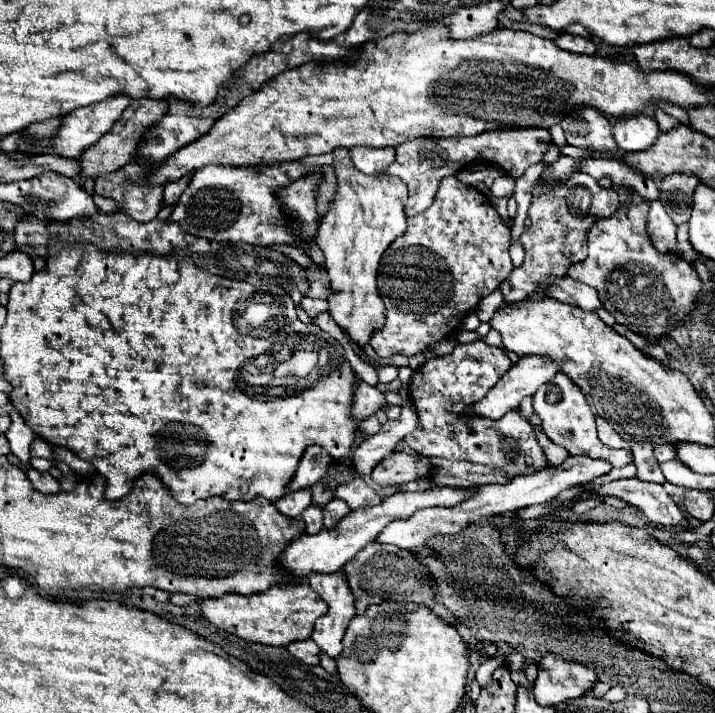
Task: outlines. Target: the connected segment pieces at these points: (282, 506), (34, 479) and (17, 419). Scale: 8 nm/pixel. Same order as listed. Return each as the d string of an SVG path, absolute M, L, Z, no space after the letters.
M300 489L300 491L292 491L286 493L284 497L280 497L278 501L274 501L274 505L280 509L280 513L288 515L288 517L300 517L302 511L312 503L312 491L310 489Z
M28 467L26 475L28 475L28 481L34 485L34 489L38 489L40 493L50 495L50 493L58 493L60 491L60 483L50 473L40 473L34 467Z
M14 407L10 411L10 417L12 417L12 427L4 435L10 441L12 453L22 461L22 467L28 467L30 465L28 449L30 449L30 443L34 439L34 431L28 429L28 423L22 421L22 415Z

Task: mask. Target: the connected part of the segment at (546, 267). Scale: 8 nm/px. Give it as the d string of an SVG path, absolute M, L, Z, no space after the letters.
M572 175L568 181L554 187L540 187L528 209L526 229L520 237L526 257L524 263L512 271L512 277L500 285L506 303L524 301L530 297L542 279L562 279L570 265L584 261L588 251L588 233L596 219L612 215L620 207L618 193L610 187L600 187L590 175Z

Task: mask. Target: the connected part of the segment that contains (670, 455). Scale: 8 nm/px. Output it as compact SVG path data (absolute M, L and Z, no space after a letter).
M656 445L654 447L654 457L658 463L664 463L664 461L670 461L676 457L676 451L672 451L672 445Z

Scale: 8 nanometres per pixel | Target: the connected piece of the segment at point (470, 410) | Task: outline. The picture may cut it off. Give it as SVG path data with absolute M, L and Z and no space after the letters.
M532 355L520 357L520 361L514 363L504 377L500 377L500 381L486 393L486 397L482 401L466 407L466 417L488 417L488 419L500 419L500 417L504 417L508 411L518 409L518 405L520 405L520 401L524 397L530 397L532 393L536 393L536 389L542 383L546 383L548 379L552 379L556 371L560 371L558 365L552 365L552 361L548 361L548 359L532 357Z

